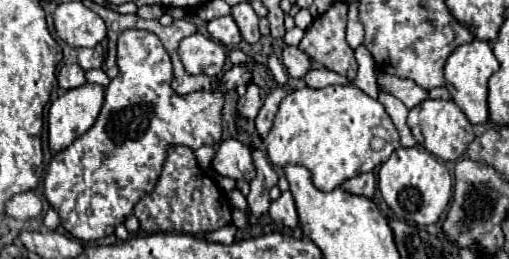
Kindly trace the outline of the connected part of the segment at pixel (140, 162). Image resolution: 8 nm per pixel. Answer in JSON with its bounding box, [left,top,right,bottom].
[43,29,253,241]

